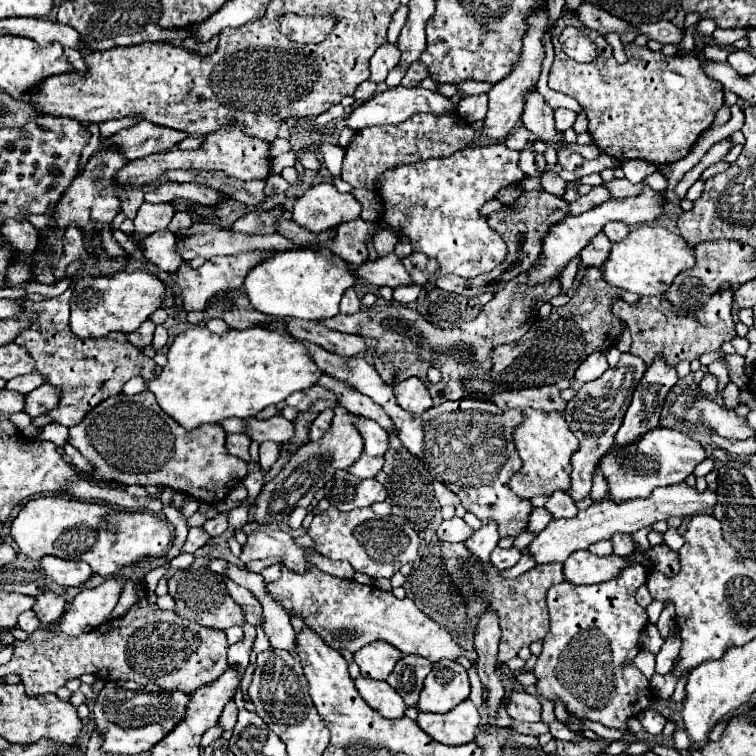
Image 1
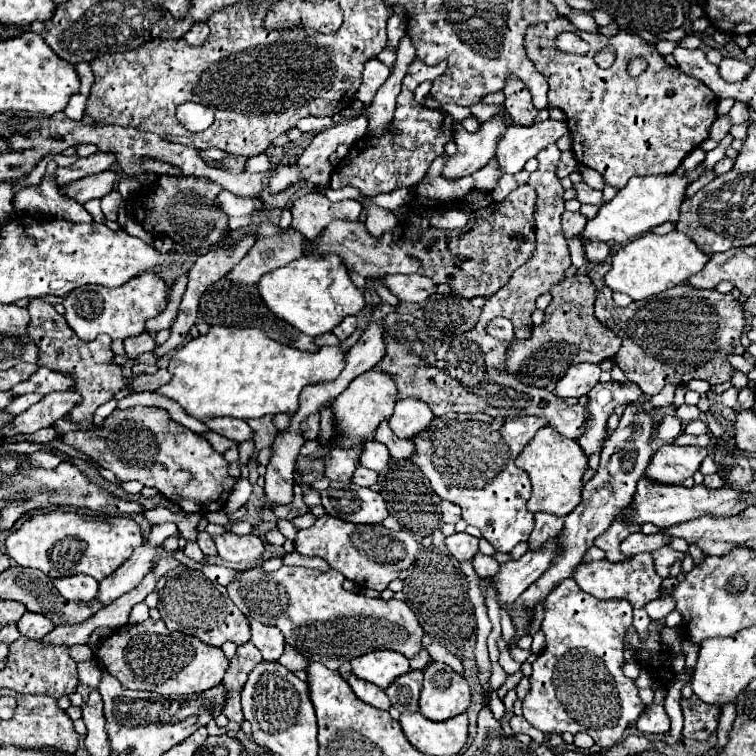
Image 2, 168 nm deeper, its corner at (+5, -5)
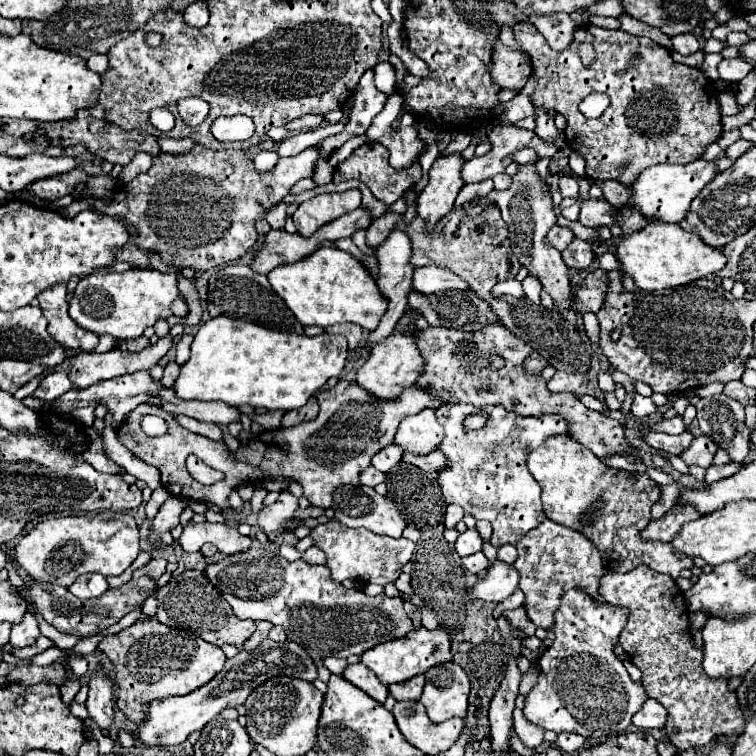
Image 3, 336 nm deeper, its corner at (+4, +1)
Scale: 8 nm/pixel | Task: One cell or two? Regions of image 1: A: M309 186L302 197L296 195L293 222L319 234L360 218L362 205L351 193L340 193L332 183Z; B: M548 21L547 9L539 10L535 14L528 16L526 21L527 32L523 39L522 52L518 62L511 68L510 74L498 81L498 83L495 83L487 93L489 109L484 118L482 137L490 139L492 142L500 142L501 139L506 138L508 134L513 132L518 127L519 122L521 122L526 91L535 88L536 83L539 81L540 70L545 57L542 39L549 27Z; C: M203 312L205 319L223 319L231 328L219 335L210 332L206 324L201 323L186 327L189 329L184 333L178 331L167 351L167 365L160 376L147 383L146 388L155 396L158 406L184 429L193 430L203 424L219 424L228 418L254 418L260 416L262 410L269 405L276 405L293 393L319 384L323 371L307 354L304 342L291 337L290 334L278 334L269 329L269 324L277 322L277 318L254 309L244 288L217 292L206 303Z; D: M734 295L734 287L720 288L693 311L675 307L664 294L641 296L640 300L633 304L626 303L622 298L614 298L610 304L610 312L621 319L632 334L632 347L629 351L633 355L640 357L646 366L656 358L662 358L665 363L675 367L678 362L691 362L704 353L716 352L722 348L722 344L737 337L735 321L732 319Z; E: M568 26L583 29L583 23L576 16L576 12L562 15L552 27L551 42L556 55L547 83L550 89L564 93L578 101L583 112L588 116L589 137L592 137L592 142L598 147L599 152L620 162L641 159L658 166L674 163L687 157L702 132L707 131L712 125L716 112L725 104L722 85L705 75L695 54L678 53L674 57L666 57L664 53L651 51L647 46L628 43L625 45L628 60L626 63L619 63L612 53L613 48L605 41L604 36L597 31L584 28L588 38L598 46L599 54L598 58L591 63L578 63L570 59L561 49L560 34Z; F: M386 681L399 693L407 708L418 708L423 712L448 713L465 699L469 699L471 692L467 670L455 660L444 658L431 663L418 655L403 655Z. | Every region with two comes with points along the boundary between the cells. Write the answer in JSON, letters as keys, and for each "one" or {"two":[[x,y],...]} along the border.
{"A":"one","B":"one","C":{"two":[[267,327],[248,328],[230,328]]},"D":"one","E":"one","F":{"two":[[433,663],[422,681],[417,707]]}}

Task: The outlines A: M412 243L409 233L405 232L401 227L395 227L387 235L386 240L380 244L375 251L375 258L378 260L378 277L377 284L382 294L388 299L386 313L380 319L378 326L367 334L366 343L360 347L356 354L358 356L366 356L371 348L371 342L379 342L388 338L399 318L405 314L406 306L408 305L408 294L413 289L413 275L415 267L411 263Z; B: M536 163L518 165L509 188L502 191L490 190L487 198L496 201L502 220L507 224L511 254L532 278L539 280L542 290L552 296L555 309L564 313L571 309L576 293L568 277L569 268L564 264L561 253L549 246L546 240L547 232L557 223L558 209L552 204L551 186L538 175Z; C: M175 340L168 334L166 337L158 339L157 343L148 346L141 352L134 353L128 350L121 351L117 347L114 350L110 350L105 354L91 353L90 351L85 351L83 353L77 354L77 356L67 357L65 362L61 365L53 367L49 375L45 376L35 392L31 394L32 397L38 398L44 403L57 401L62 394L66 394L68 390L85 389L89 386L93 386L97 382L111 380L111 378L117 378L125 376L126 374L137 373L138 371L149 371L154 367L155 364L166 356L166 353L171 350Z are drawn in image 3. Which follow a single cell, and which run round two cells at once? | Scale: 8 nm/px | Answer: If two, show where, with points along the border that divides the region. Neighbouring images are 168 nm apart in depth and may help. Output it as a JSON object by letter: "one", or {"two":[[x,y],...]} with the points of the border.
{"A":"one","B":"one","C":{"two":[[52,371],[65,368],[68,371],[67,376],[74,387]]}}

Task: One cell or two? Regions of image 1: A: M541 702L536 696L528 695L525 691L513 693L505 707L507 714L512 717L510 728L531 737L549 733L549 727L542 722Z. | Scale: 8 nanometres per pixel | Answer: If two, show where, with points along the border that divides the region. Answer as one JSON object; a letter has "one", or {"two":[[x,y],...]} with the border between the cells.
{"A":{"two":[[512,719],[524,722],[535,722],[538,720],[541,722]]}}

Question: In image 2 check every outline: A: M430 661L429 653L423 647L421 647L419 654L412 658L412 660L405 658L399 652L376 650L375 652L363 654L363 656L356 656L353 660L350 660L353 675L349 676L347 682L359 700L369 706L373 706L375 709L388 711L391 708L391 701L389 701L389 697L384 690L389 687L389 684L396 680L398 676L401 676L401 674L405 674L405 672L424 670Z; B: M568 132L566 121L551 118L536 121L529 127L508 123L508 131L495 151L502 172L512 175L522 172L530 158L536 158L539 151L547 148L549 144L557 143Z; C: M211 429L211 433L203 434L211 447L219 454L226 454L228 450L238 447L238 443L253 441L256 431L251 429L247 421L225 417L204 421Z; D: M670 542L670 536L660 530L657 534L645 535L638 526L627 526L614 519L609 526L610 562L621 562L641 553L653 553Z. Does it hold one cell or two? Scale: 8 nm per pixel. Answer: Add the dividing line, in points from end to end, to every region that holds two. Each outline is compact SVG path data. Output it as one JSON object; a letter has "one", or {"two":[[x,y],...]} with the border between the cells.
{"A":{"two":[[353,675],[370,681],[383,690]]},"B":"one","C":{"two":[[212,432],[215,431],[238,442]]},"D":{"two":[[639,531],[633,531],[619,545],[620,551],[627,557]]}}

